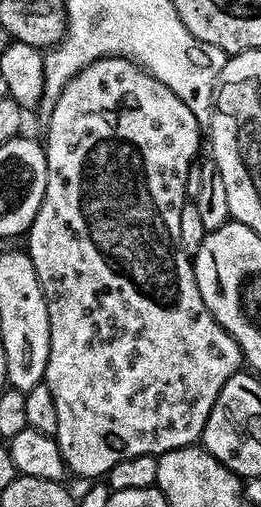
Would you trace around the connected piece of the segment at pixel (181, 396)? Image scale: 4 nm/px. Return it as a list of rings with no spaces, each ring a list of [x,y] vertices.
[[[104,56],[95,62],[91,62],[83,70],[79,70],[79,74],[75,74],[75,78],[71,78],[65,83],[63,90],[59,94],[59,98],[54,102],[53,107],[48,109],[47,116],[49,116],[49,129],[46,130],[45,136],[43,135],[45,157],[47,158],[47,190],[43,194],[43,206],[39,206],[39,214],[35,214],[35,222],[31,222],[27,233],[27,241],[29,240],[27,251],[31,262],[35,266],[35,274],[41,283],[41,289],[47,302],[47,314],[50,316],[50,356],[47,358],[43,383],[50,388],[51,397],[53,397],[55,402],[55,411],[58,418],[58,430],[55,439],[59,446],[59,454],[63,454],[63,462],[66,469],[72,475],[74,472],[77,476],[101,478],[111,470],[111,466],[115,466],[115,462],[123,462],[123,458],[139,458],[140,456],[159,457],[167,450],[175,450],[176,448],[185,448],[189,444],[197,444],[201,439],[203,430],[207,426],[207,418],[211,414],[211,406],[215,406],[215,398],[219,398],[219,390],[223,390],[227,378],[231,378],[235,373],[242,371],[243,357],[241,348],[235,342],[235,338],[231,338],[231,334],[227,334],[227,330],[223,330],[223,326],[219,326],[219,322],[215,322],[211,310],[207,310],[207,306],[199,294],[199,286],[195,282],[193,261],[181,249],[181,243],[179,242],[179,214],[181,213],[181,207],[187,203],[184,186],[187,183],[188,168],[190,164],[198,159],[197,151],[203,148],[203,125],[197,121],[195,114],[191,114],[191,110],[187,110],[187,102],[183,102],[183,98],[179,98],[179,94],[167,90],[167,86],[163,86],[163,82],[159,82],[151,73],[139,67],[138,64],[133,63],[132,60],[128,60],[126,56]]]

